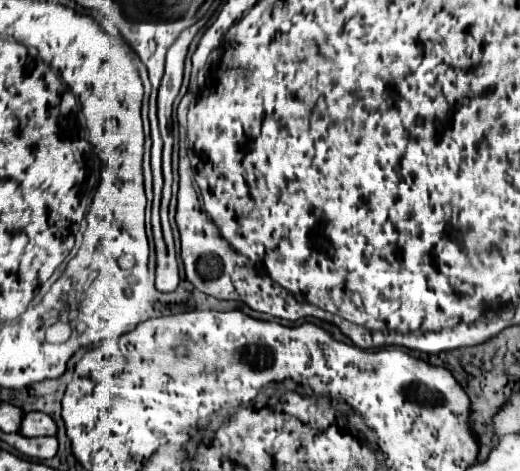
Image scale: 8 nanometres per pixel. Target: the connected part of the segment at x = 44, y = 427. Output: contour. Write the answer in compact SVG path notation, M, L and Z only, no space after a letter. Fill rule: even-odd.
M26 412L22 416L22 428L18 430L22 436L56 436L56 426L52 424L52 418L44 412Z

